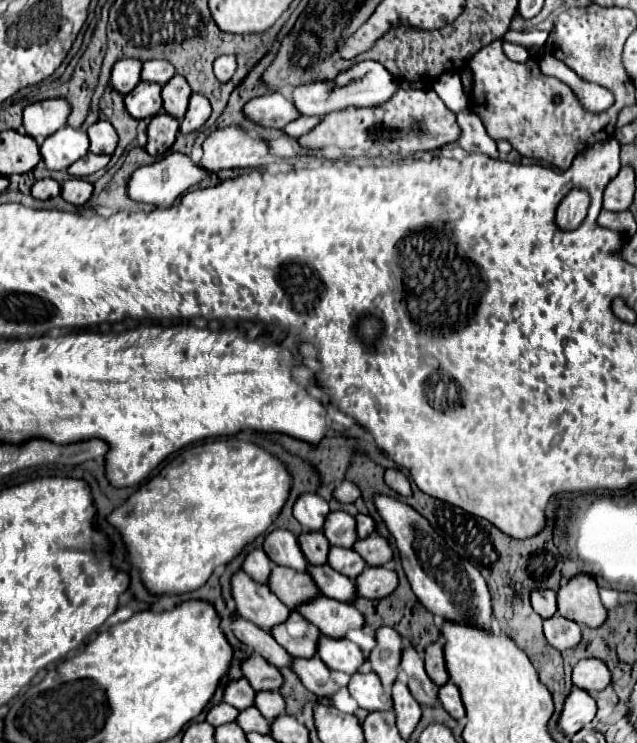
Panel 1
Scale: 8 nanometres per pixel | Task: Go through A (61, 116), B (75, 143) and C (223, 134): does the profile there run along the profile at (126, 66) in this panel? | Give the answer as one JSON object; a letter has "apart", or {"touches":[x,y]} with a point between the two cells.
{"A":"apart","B":"apart","C":"apart"}

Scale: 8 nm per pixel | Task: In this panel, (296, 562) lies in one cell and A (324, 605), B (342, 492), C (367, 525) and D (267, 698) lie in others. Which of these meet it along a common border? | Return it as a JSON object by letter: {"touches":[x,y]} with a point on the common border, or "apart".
{"A":"apart","B":"apart","C":"apart","D":"apart"}

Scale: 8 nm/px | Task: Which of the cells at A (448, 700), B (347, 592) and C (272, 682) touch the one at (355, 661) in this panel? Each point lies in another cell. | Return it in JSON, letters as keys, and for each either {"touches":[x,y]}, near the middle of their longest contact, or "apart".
{"A":"apart","B":"apart","C":"apart"}

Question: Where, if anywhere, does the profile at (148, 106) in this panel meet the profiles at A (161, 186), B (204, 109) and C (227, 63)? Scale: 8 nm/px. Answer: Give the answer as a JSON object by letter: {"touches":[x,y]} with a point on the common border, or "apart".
{"A":"apart","B":"apart","C":"apart"}

